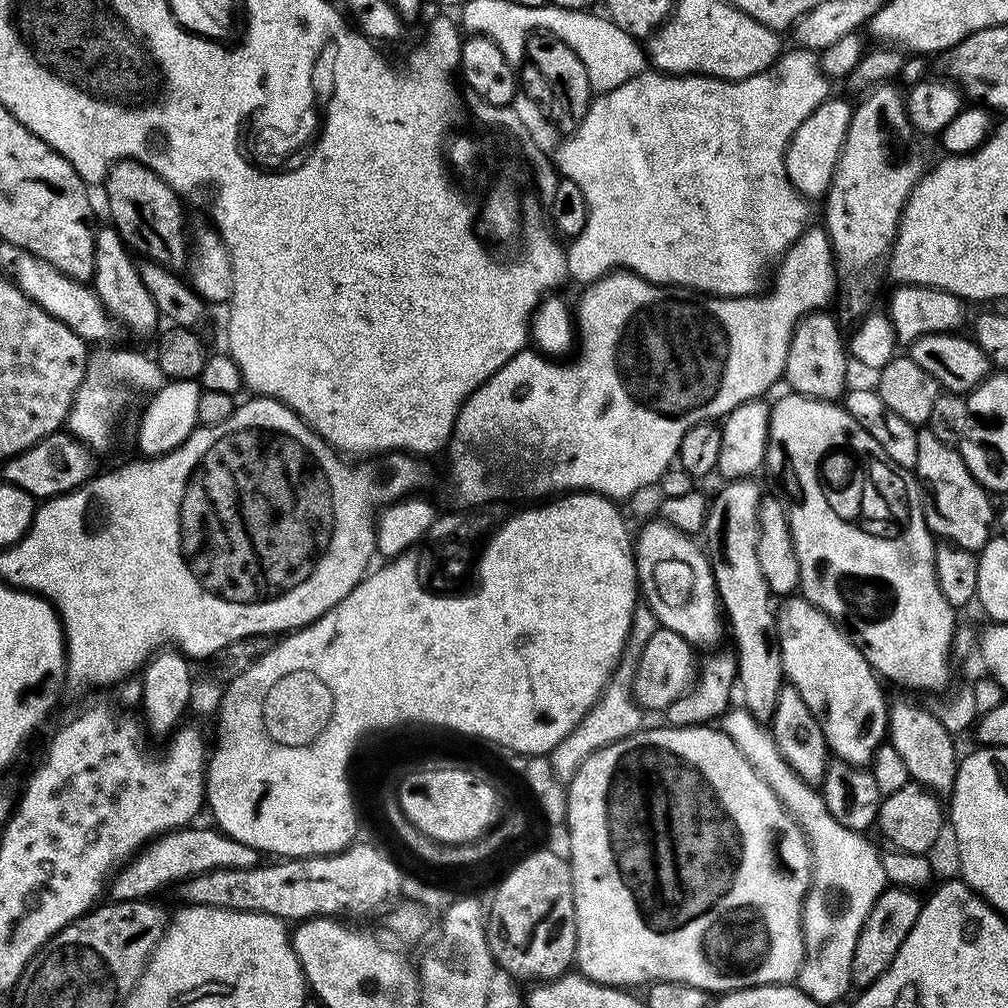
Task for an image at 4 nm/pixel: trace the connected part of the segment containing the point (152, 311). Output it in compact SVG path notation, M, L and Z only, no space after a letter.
M106 224L95 236L95 274L92 286L112 319L120 321L136 334L148 334L160 322L160 315L150 292L142 283L139 265L116 228Z

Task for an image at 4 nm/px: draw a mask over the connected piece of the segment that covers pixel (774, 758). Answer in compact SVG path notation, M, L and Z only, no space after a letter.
M744 706L729 707L722 720L722 730L738 746L738 750L750 762L750 766L774 790L774 794L784 803L784 808L796 819L796 823L804 829L804 835L812 850L812 882L804 896L802 910L802 926L804 927L804 964L800 968L798 987L816 1001L817 1005L827 1006L836 1000L843 1001L848 988L853 987L850 974L850 962L854 962L854 946L858 942L858 934L874 906L874 902L884 892L888 879L881 853L867 840L863 832L847 829L830 814L821 793L811 783L803 780L791 768L786 758L779 752L773 733L766 727L765 721L759 720L748 712Z

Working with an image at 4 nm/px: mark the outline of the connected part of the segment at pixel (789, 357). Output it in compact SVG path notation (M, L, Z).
M821 310L799 320L794 334L790 338L790 346L786 350L786 366L782 377L797 396L809 396L815 400L836 402L843 397L849 387L848 364L850 352L846 347L846 338L840 334L836 320L831 311Z

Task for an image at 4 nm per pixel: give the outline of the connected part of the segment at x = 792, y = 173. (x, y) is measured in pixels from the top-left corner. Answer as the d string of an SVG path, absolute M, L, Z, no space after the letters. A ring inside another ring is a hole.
M829 98L817 106L814 114L810 114L810 118L806 118L806 122L802 122L802 126L798 126L798 130L792 135L788 151L784 153L784 165L789 182L796 187L801 196L820 198L827 193L832 181L832 172L836 169L836 157L840 154L840 147L844 145L846 131L843 123L828 124L828 120L843 121L845 116L846 108L844 112L843 102Z

